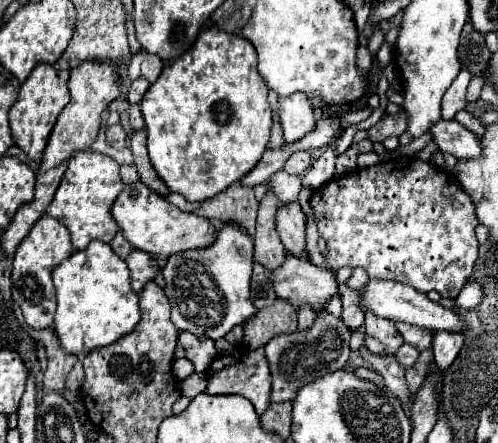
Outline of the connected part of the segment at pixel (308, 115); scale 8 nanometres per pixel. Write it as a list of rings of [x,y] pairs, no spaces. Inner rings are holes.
[[[294,93],[292,97],[280,97],[276,115],[280,119],[286,143],[304,137],[304,133],[310,133],[310,129],[314,129],[316,123],[314,109],[304,93]]]

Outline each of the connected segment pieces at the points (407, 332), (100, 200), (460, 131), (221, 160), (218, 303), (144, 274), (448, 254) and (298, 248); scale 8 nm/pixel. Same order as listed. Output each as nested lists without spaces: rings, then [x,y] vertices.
[[[396,323],[396,329],[402,333],[406,343],[416,345],[420,351],[424,351],[424,349],[428,349],[428,345],[432,345],[434,335],[428,329],[422,329],[422,327],[416,327],[410,323]]]
[[[94,151],[76,153],[76,157],[72,157],[72,161],[68,163],[68,173],[64,175],[64,181],[60,183],[52,203],[48,205],[46,215],[62,221],[68,227],[76,251],[82,251],[94,239],[110,243],[112,237],[120,231],[110,207],[122,189],[124,183],[120,177],[120,165],[112,157]]]
[[[454,119],[436,121],[436,125],[432,125],[432,129],[428,133],[432,135],[432,139],[440,151],[452,153],[458,159],[480,157],[480,153],[482,153],[478,137]]]
[[[210,27],[210,29],[204,29],[196,43],[184,53],[180,55],[172,65],[166,65],[158,77],[158,81],[154,85],[150,85],[150,89],[146,91],[140,107],[142,107],[142,115],[144,115],[144,121],[146,121],[146,133],[148,133],[148,153],[150,153],[150,161],[156,169],[156,173],[162,177],[162,181],[170,187],[170,191],[176,191],[180,195],[184,195],[188,201],[206,201],[206,199],[212,199],[216,197],[218,193],[226,191],[232,183],[240,181],[244,175],[248,175],[256,163],[260,161],[266,145],[268,145],[268,139],[270,139],[270,127],[272,127],[272,109],[270,109],[270,103],[268,103],[268,87],[266,87],[266,81],[260,77],[258,69],[256,69],[256,49],[252,49],[252,43],[250,41],[244,41],[240,35],[234,35],[234,33],[224,33],[216,27]]]
[[[226,223],[222,231],[218,231],[218,239],[208,249],[194,249],[176,253],[176,257],[168,257],[166,267],[162,271],[166,279],[166,297],[172,305],[172,323],[180,331],[188,331],[194,335],[206,335],[210,339],[222,339],[236,325],[244,325],[256,315],[256,307],[250,301],[250,275],[252,275],[252,239],[244,235],[234,223]]]
[[[132,251],[128,257],[126,257],[126,263],[130,267],[130,277],[132,277],[132,289],[136,293],[140,293],[144,289],[146,283],[154,281],[158,271],[160,271],[160,265],[154,257],[150,257],[148,253],[144,251]]]
[[[398,157],[398,159],[388,159],[386,163],[374,165],[374,167],[362,167],[356,169],[352,173],[340,175],[340,177],[332,177],[326,185],[322,185],[320,189],[314,191],[314,195],[310,197],[310,207],[314,211],[314,221],[318,225],[318,235],[326,241],[326,253],[324,253],[324,261],[328,267],[362,267],[368,271],[368,275],[372,279],[390,279],[390,281],[400,281],[406,283],[410,287],[414,287],[420,293],[428,293],[428,291],[438,291],[442,297],[450,297],[454,299],[460,289],[466,285],[466,281],[472,275],[472,267],[478,259],[478,239],[474,229],[478,227],[478,217],[476,217],[476,207],[474,201],[468,193],[464,193],[464,189],[460,189],[458,183],[452,181],[452,177],[448,173],[444,173],[442,169],[436,169],[430,161],[422,161],[420,157]]]
[[[298,201],[284,203],[276,211],[276,231],[286,247],[286,251],[294,257],[302,257],[306,245],[306,215]]]

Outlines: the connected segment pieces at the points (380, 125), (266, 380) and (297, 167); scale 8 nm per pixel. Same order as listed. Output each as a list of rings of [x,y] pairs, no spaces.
[[[402,109],[398,115],[384,115],[368,133],[370,141],[384,141],[390,135],[400,137],[408,129],[408,113]]]
[[[234,349],[230,355],[218,357],[210,367],[208,393],[210,395],[242,395],[250,399],[256,413],[262,415],[270,405],[270,393],[272,393],[272,377],[270,377],[264,349],[256,349],[256,351]]]
[[[300,151],[300,153],[294,153],[286,165],[284,165],[284,171],[290,173],[290,175],[302,175],[306,169],[310,167],[310,155],[306,151]]]

